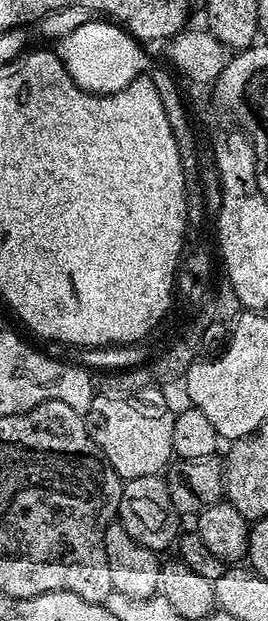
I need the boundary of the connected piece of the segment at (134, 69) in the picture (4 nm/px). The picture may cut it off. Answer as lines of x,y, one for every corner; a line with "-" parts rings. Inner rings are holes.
93,20
73,26
55,46
55,57
66,68
69,78
90,94
116,94
149,69
148,54
144,51
147,49
111,20

